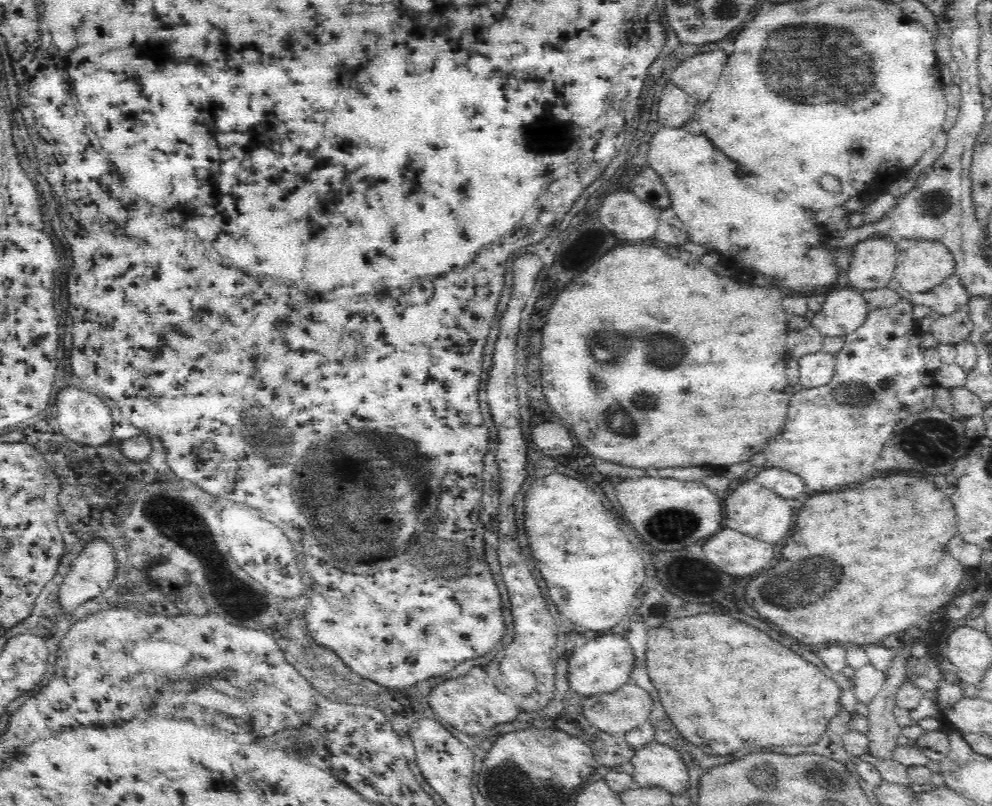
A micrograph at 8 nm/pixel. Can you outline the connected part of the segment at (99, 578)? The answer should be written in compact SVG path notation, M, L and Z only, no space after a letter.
M94 540L88 544L74 560L72 572L60 586L60 604L64 604L64 608L76 608L80 600L90 600L92 596L104 592L112 580L112 568L116 568L116 560L112 560L112 548L108 548L104 540Z

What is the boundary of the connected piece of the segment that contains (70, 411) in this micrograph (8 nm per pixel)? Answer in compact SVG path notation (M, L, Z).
M64 388L58 394L58 424L66 438L88 444L88 446L102 446L113 439L114 421L109 409L109 402L103 400L100 395L84 392L78 388Z

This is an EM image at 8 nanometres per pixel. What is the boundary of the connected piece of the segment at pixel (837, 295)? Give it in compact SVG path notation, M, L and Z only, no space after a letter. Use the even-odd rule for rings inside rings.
M848 287L826 291L824 304L811 320L811 325L824 336L846 336L854 332L870 312L859 290Z

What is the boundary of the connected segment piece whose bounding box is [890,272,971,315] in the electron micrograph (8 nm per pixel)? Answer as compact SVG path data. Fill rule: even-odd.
M955 272L946 277L942 284L938 284L932 290L920 294L907 294L895 281L891 282L890 286L900 297L906 296L916 305L930 307L931 312L937 315L952 313L962 308L964 304L968 304L971 298Z

